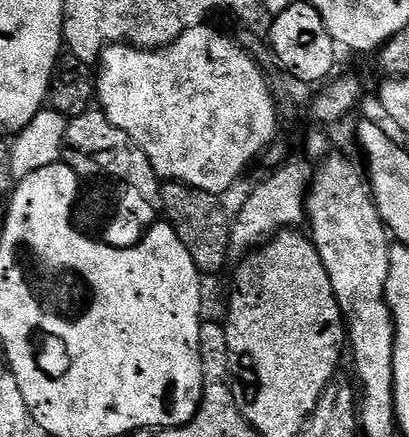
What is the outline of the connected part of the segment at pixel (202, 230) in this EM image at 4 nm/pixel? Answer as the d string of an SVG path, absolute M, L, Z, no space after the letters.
M165 182L162 187L160 199L167 224L173 227L199 272L205 274L216 272L222 265L227 248L229 214L226 215L220 210L220 205L216 202L219 200L213 194L191 189L179 182Z

